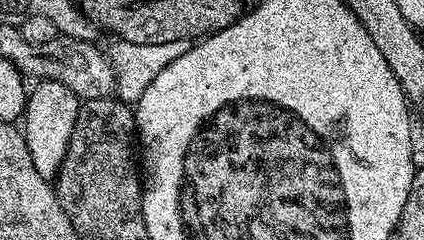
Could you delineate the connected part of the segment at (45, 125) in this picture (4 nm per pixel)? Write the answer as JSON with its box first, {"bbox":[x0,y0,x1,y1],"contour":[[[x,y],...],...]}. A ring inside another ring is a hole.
{"bbox":[23,80,82,181],"contour":[[[38,80],[28,93],[23,115],[23,135],[27,150],[31,150],[31,162],[35,162],[35,170],[39,170],[45,180],[52,181],[61,171],[61,163],[67,154],[67,142],[71,138],[71,130],[75,130],[75,118],[81,106],[82,101],[74,92],[54,80]]]}

